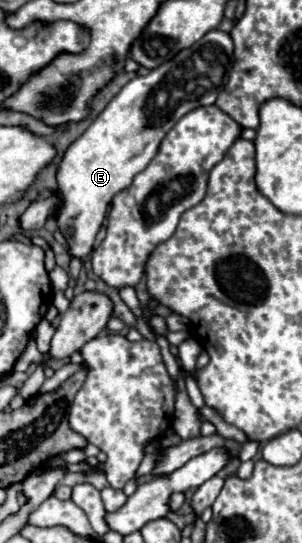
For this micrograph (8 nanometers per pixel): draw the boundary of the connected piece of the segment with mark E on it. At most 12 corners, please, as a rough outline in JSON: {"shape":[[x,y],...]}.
{"shape":[[228,32],[130,80],[66,150],[56,224],[92,252],[114,194],[222,92]]}

